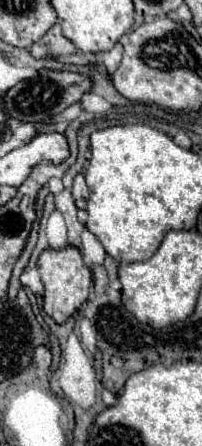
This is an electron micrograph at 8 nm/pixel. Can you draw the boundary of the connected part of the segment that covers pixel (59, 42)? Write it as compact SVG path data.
M55 24L39 42L31 46L31 54L35 58L47 58L47 56L61 56L61 54L73 54L77 48L71 40L67 40L61 34L61 26Z

